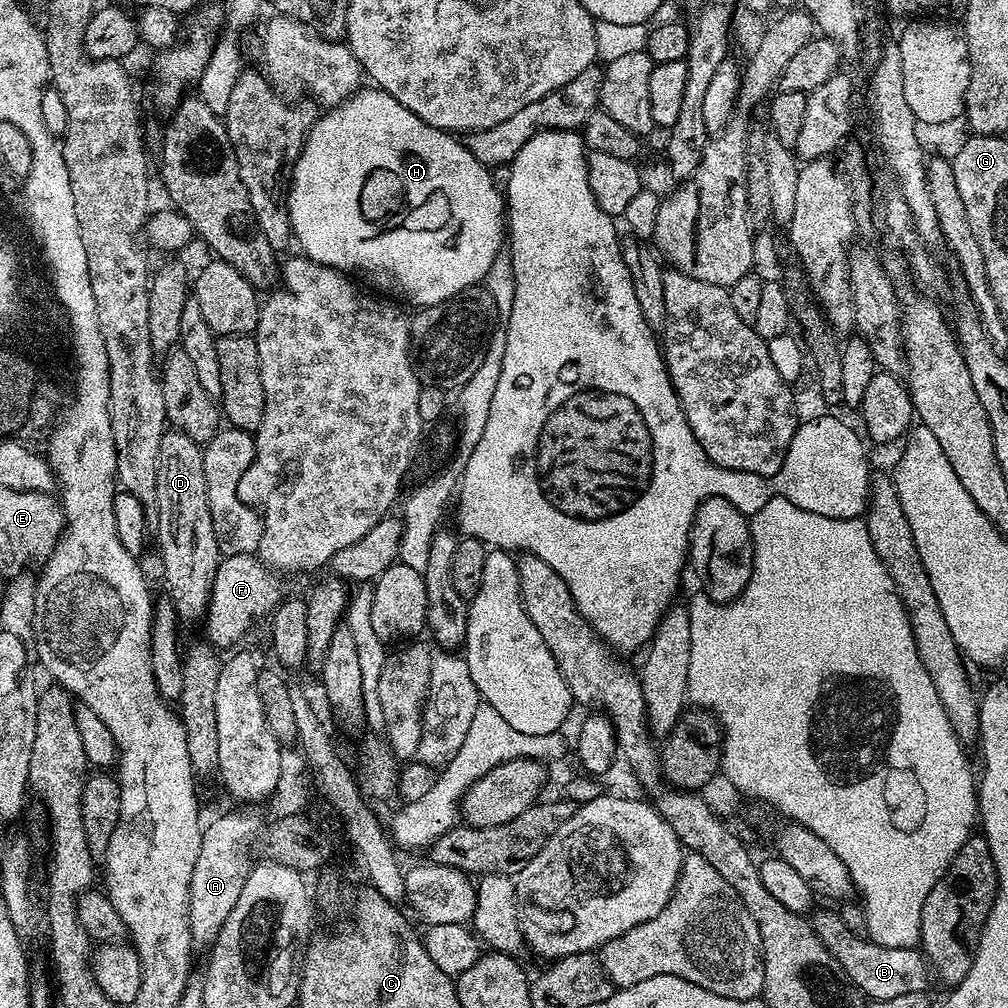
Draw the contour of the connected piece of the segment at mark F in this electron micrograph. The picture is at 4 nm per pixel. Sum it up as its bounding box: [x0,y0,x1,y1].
[203,555,285,650]

